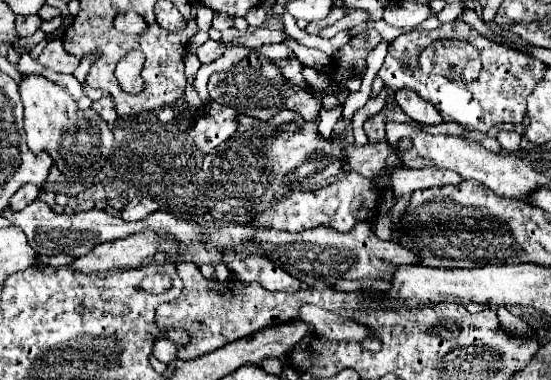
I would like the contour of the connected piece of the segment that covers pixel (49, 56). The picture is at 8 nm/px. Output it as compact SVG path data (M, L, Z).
M51 40L45 48L43 54L37 58L45 68L53 72L63 72L63 74L73 74L75 68L79 66L79 58L65 52L61 40Z

